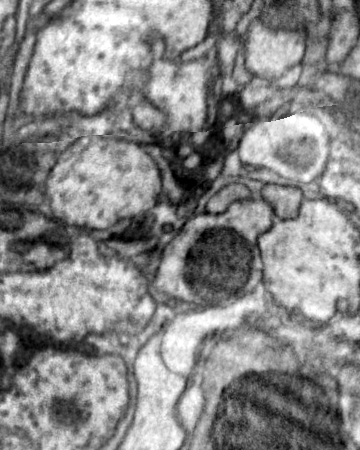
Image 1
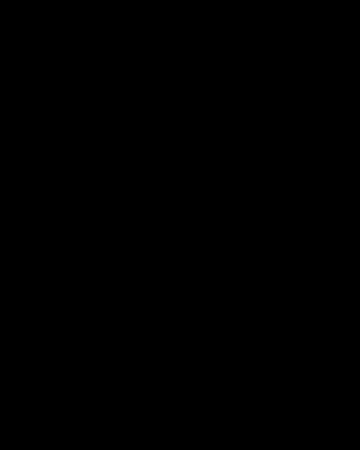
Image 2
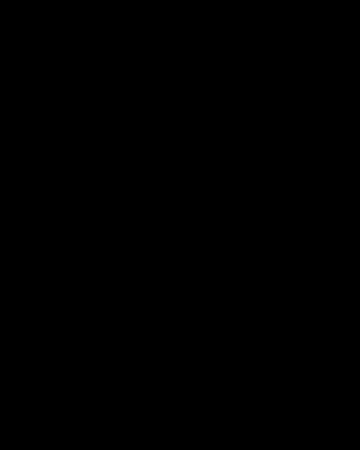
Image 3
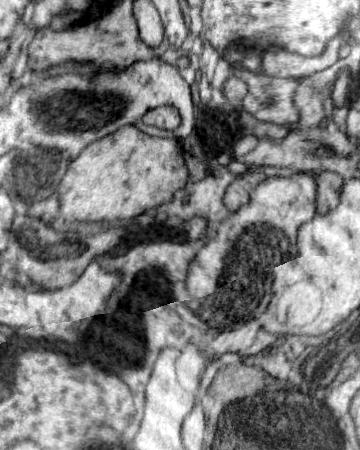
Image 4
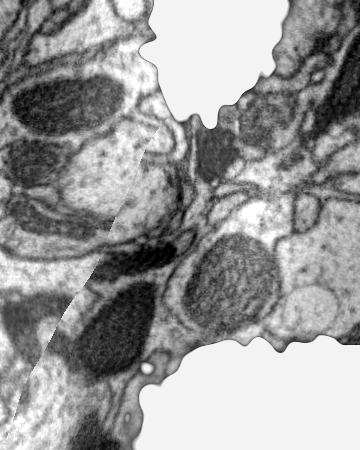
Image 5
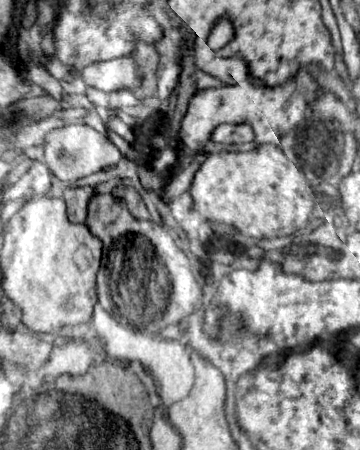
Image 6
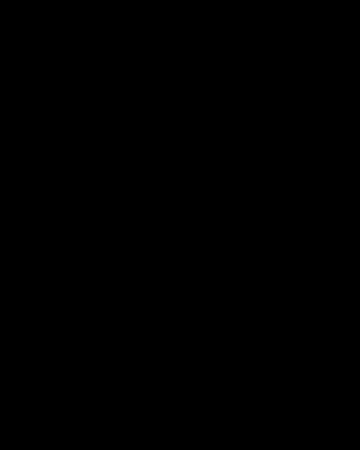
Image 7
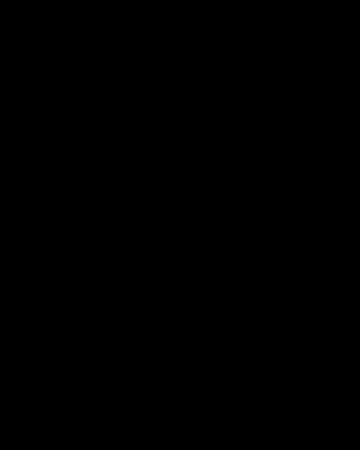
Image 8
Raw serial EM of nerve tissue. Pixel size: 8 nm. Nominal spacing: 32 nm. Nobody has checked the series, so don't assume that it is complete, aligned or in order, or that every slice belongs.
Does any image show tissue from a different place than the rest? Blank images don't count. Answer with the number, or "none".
none

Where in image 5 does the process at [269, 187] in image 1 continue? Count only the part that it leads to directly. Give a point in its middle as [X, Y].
[306, 206]

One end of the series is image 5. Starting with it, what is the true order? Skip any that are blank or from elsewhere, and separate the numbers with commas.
5, 4, 6, 1

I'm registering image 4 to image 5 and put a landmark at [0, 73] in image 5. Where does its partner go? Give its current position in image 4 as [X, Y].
[7, 73]

